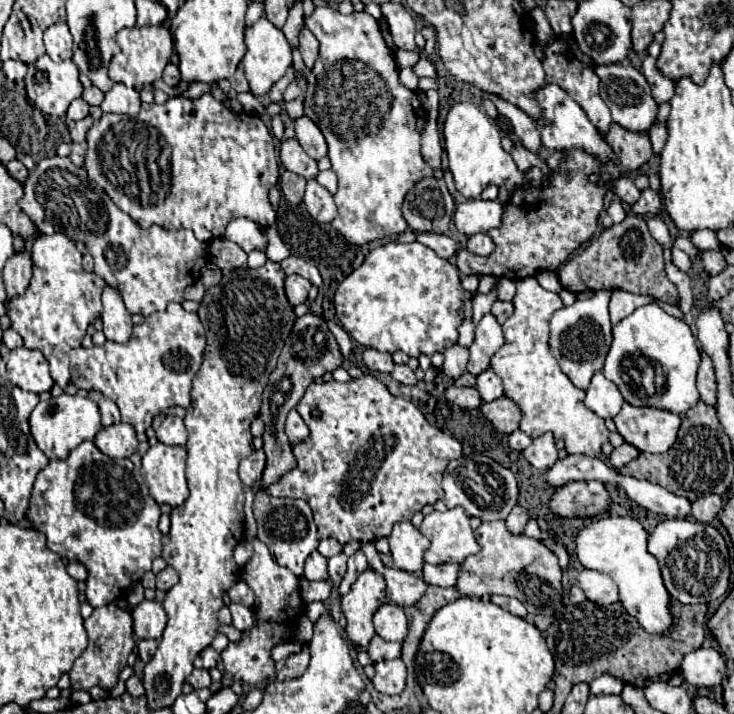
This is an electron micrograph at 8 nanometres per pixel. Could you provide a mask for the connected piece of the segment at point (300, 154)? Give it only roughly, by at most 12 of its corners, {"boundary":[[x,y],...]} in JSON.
{"boundary":[[283,139],[281,163],[305,179],[317,177],[317,161],[297,139]]}

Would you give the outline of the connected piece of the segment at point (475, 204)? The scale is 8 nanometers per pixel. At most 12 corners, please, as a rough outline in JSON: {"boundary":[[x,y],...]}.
{"boundary":[[471,199],[455,209],[465,235],[501,225],[505,203]]}

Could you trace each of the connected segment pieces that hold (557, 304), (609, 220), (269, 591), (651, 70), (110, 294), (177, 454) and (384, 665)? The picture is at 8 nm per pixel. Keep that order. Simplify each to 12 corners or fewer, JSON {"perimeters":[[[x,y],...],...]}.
{"perimeters":[[[517,281],[505,343],[491,357],[521,431],[601,455],[605,421],[549,351],[563,307]],[[615,199],[605,211],[603,225],[621,223],[625,209],[621,201]],[[253,541],[243,581],[255,625],[221,653],[247,685],[275,677],[271,649],[297,637],[299,577]],[[645,57],[641,69],[655,103],[669,101],[675,83],[661,75],[655,59]],[[105,285],[103,333],[117,343],[131,337],[133,321],[115,287]],[[157,443],[142,456],[151,497],[179,507],[189,497],[185,447]],[[401,657],[375,665],[379,693],[399,695],[407,667]]]}

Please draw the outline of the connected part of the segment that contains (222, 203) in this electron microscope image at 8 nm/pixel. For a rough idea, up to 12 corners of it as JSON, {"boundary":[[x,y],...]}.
{"boundary":[[205,93],[105,113],[85,169],[143,229],[275,223],[273,137]]}

